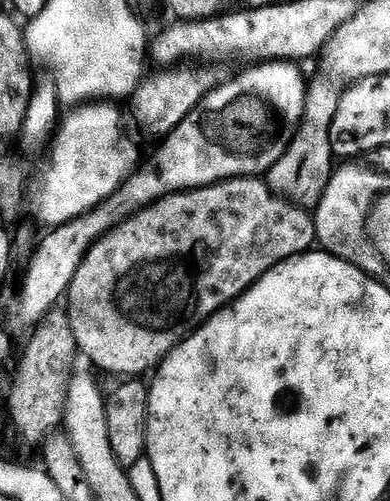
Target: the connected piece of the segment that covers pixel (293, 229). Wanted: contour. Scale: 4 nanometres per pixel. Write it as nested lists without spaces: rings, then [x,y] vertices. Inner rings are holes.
[[[228,178],[225,182],[216,182],[213,186],[200,186],[198,190],[183,190],[180,194],[169,194],[165,198],[159,199],[149,205],[149,212],[143,212],[143,230],[147,236],[153,236],[155,242],[153,246],[157,246],[153,250],[153,256],[149,254],[147,258],[139,258],[135,262],[131,262],[129,266],[125,266],[125,270],[121,270],[115,278],[107,278],[101,280],[101,276],[95,274],[85,274],[85,276],[74,276],[73,282],[70,283],[67,293],[67,303],[69,302],[69,312],[67,311],[67,319],[70,328],[74,332],[74,339],[77,342],[77,349],[82,355],[84,353],[95,365],[101,370],[106,370],[109,374],[127,374],[123,376],[145,376],[154,368],[161,365],[166,354],[177,345],[178,342],[184,342],[191,328],[205,321],[206,318],[214,315],[219,310],[224,310],[230,304],[237,301],[254,282],[269,273],[273,267],[278,266],[280,262],[288,262],[289,259],[297,257],[299,254],[312,251],[317,240],[317,229],[313,223],[313,214],[308,210],[300,210],[297,206],[290,205],[289,202],[278,198],[269,190],[268,181],[256,178]],[[116,293],[119,299],[119,307],[121,316],[125,322],[121,322],[121,326],[113,326],[113,306],[117,300],[113,297]],[[137,324],[141,329],[141,338],[133,338],[133,326]]]

